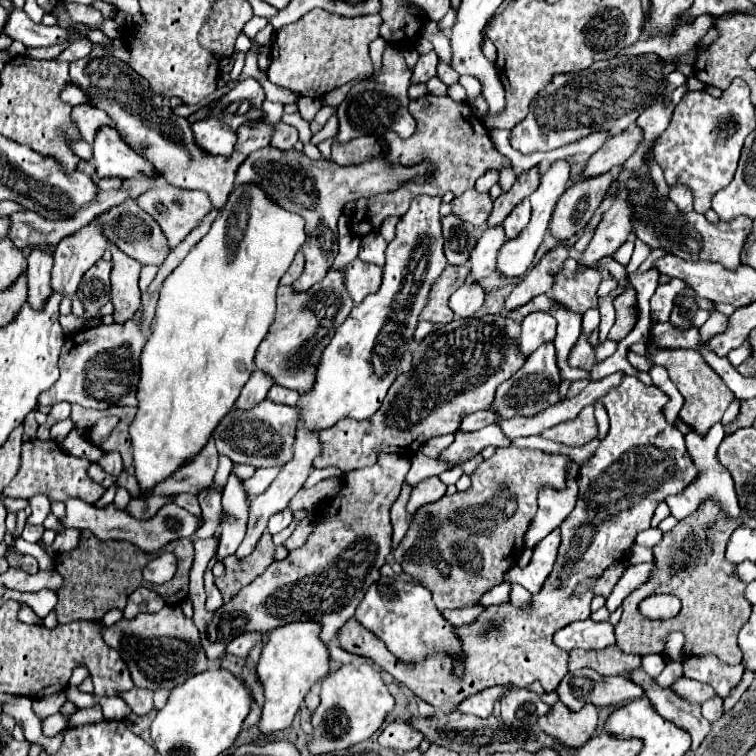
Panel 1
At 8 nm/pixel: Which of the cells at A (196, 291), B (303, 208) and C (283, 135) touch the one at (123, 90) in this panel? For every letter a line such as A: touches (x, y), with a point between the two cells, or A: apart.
A: touches (227, 197)
B: touches (246, 158)
C: touches (273, 131)

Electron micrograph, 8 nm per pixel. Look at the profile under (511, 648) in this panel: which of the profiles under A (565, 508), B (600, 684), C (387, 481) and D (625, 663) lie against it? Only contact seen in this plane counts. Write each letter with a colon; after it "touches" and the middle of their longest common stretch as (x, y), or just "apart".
A: touches (575, 503)
B: touches (561, 680)
C: touches (346, 623)
D: touches (567, 662)

